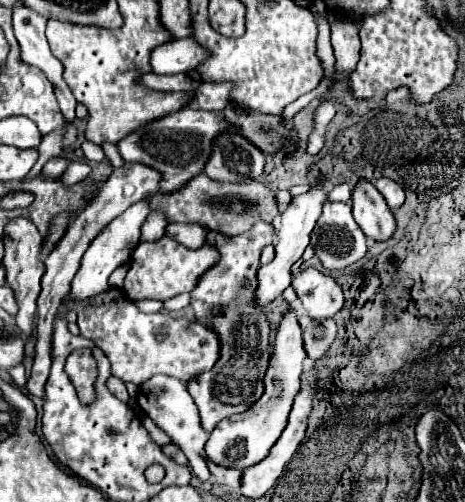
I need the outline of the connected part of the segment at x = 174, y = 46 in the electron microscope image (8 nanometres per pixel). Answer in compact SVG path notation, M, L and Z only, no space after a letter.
M175 39L151 53L151 65L155 74L173 75L194 70L203 63L203 57L207 57L207 49L195 39Z

